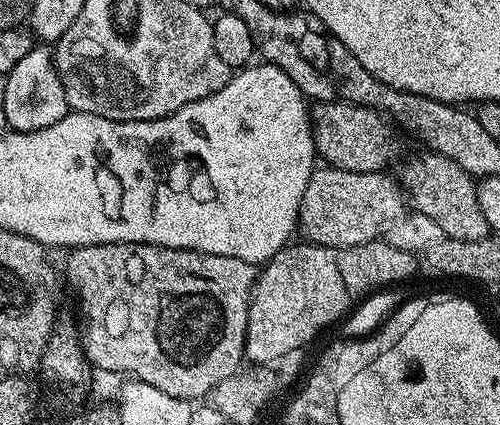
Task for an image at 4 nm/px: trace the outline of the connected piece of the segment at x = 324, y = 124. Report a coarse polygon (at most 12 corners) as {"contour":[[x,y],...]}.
{"contour":[[315,103],[315,150],[353,173],[387,169],[396,128],[372,107]]}

